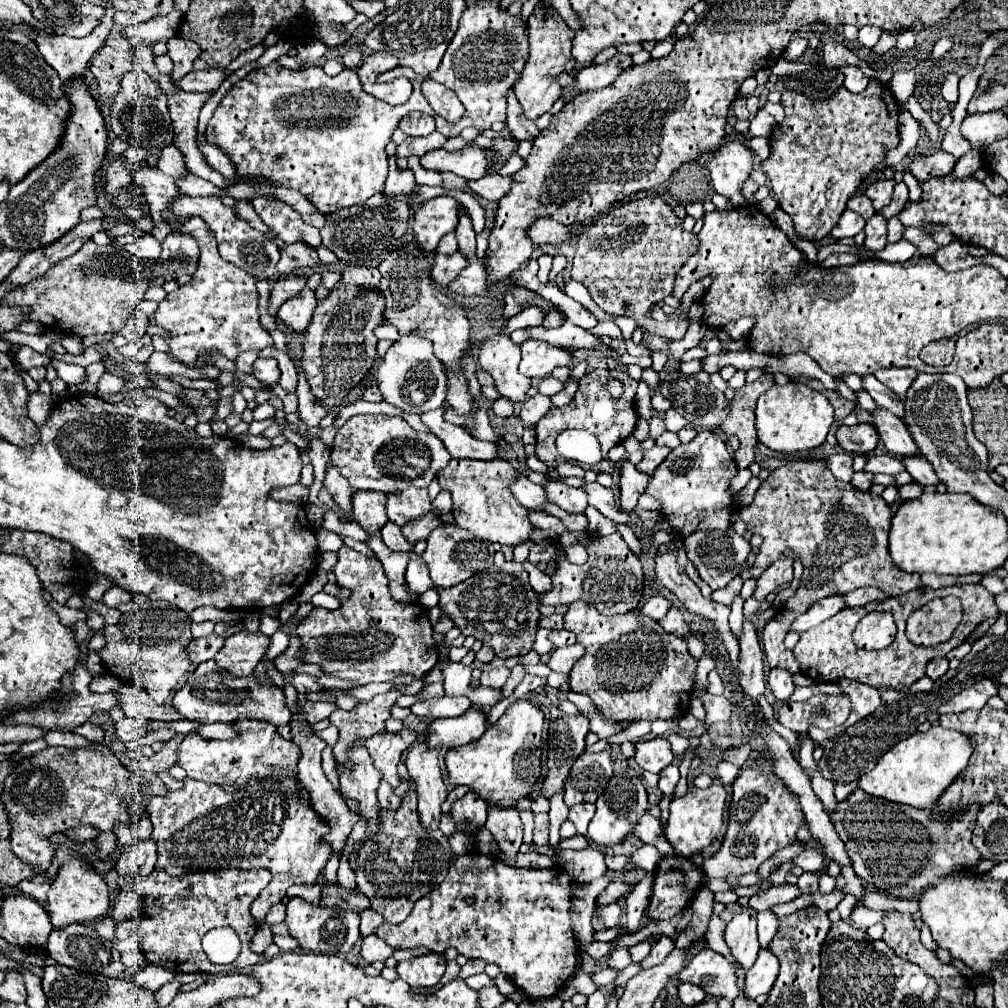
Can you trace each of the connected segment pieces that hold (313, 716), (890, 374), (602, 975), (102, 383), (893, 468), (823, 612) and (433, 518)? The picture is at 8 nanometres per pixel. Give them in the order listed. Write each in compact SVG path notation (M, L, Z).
M312 701L304 703L306 719L308 719L310 725L314 725L314 723L318 723L322 719L328 719L334 709L336 709L336 703L312 703Z
M894 367L894 369L880 369L874 375L878 381L882 381L886 387L890 387L898 395L900 401L904 401L908 387L918 377L918 371L912 367Z
M602 967L602 969L598 969L598 971L592 975L592 979L594 979L594 983L596 983L598 987L606 987L606 985L610 985L610 983L616 981L618 973L620 973L620 971L616 971L616 969L612 969L612 967Z
M106 371L106 373L100 377L100 381L98 381L96 395L104 399L104 397L108 397L108 395L112 395L112 393L121 391L124 385L126 385L126 381L124 381L120 375L114 375L114 373Z
M872 455L868 459L868 465L866 465L866 471L870 473L888 473L888 475L898 475L902 471L906 471L904 463L900 457L896 455Z
M832 595L832 597L824 597L822 601L816 601L808 611L804 611L800 617L796 617L796 621L792 623L792 631L796 633L804 633L810 627L820 625L822 621L830 619L832 615L836 615L840 609L844 609L844 601L840 595Z
M426 513L420 521L414 521L414 523L406 525L406 527L402 527L402 531L404 531L404 535L408 537L410 543L416 543L418 539L426 539L428 533L430 533L434 527L438 527L440 523L442 523L442 521L440 521L438 515Z

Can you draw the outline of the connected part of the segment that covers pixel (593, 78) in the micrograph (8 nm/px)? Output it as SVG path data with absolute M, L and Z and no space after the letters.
M618 53L616 57L612 57L604 65L582 67L582 69L578 69L574 73L574 83L572 83L572 87L566 89L566 93L570 97L574 97L574 95L580 95L580 93L586 93L586 91L594 91L594 89L606 87L620 75L622 69L626 69L630 65L632 65L632 57Z

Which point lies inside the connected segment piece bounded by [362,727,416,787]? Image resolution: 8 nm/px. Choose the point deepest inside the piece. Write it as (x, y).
(386, 749)

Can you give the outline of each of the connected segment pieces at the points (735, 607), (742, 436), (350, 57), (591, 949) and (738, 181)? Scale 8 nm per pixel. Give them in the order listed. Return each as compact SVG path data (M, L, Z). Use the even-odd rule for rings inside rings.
M736 597L736 601L732 603L732 613L730 613L730 629L736 637L740 637L740 627L742 627L742 621L744 621L744 613L742 613L742 605L744 605L744 599L742 597Z
M762 373L762 377L754 383L746 383L744 387L736 389L734 399L730 401L730 413L722 421L720 429L726 435L736 435L740 441L740 449L734 453L738 469L746 469L750 463L754 463L754 449L758 445L756 435L756 415L754 407L758 397L774 385L774 377L770 373Z
M348 49L342 57L342 63L348 67L348 69L358 69L360 63L362 63L362 53L358 49Z
M592 943L592 945L586 945L582 949L586 953L590 953L594 959L602 959L602 957L606 957L614 949L614 943Z
M738 141L724 143L708 161L712 187L716 193L728 197L734 207L746 205L740 189L754 167L752 151Z

